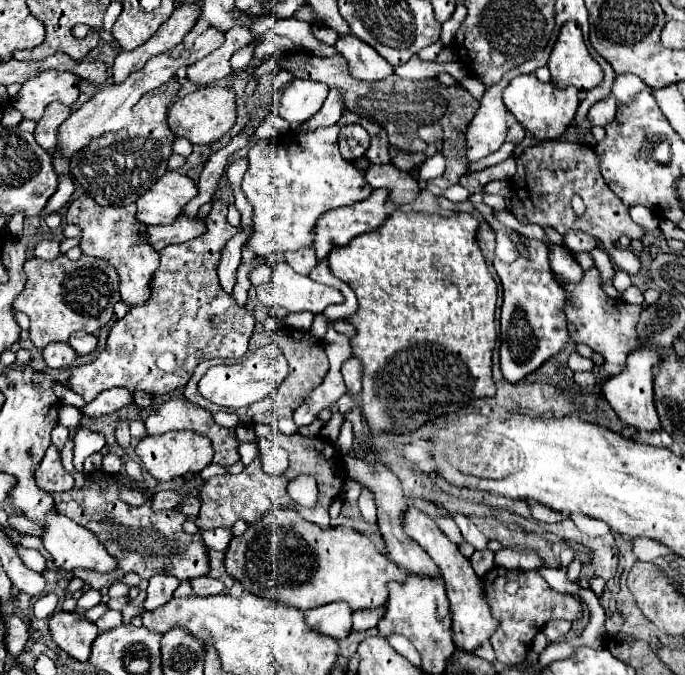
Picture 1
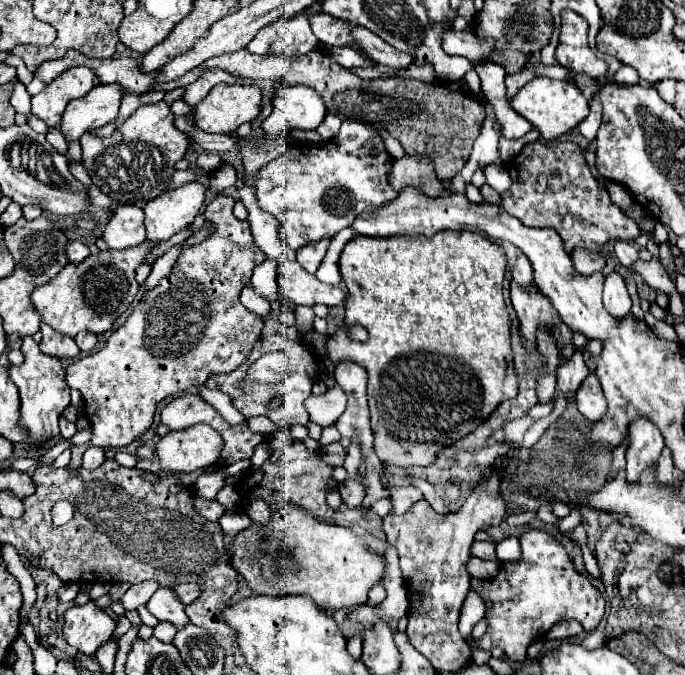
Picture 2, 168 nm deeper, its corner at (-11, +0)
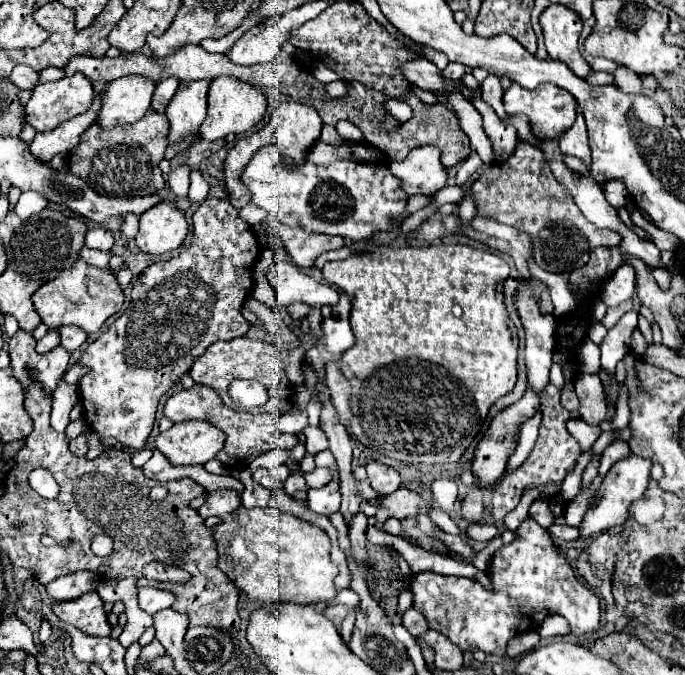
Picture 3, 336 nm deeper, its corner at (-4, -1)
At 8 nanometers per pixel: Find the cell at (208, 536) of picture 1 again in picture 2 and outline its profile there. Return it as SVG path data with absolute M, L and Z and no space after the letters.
M233 510L233 512L225 512L225 514L219 518L219 524L221 524L221 528L223 528L225 534L235 536L237 532L245 530L245 528L251 524L251 520L249 520L243 512Z

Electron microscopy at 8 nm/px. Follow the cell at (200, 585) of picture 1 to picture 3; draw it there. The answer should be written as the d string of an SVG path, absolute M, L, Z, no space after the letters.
M144 587L138 591L138 601L140 601L140 607L146 611L146 613L156 613L160 609L166 609L166 607L172 607L174 601L176 601L176 595L172 591L162 591L162 589L154 589L154 587Z

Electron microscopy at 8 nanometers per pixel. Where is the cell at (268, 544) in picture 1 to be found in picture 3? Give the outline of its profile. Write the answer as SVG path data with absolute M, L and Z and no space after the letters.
M238 507L232 517L234 519L212 529L218 567L236 581L236 587L250 599L264 605L276 601L328 603L338 595L338 587L334 585L338 567L330 559L330 539L322 529L284 513L278 507Z

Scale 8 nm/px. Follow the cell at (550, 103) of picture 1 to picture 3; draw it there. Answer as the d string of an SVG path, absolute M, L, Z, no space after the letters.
M512 83L510 89L504 93L504 109L508 115L526 115L530 119L532 133L538 139L556 139L558 135L568 131L576 121L576 99L568 95L568 91L552 83L542 83L534 91L528 91L518 83Z

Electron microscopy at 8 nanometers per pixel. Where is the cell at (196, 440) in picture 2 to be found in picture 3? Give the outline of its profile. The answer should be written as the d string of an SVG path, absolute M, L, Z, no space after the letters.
M182 421L156 437L156 449L172 465L204 465L224 447L224 433L206 421Z

